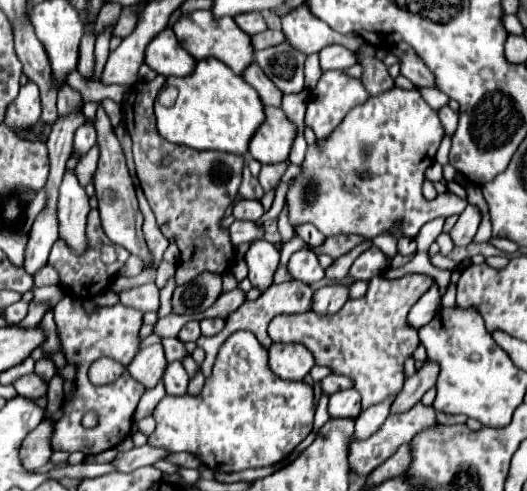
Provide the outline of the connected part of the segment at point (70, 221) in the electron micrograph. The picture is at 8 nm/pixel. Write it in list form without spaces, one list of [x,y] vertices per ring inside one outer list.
[[[65,170],[65,178],[61,184],[59,196],[59,236],[75,250],[85,250],[85,220],[89,214],[89,196],[85,188],[81,188],[73,170]]]

